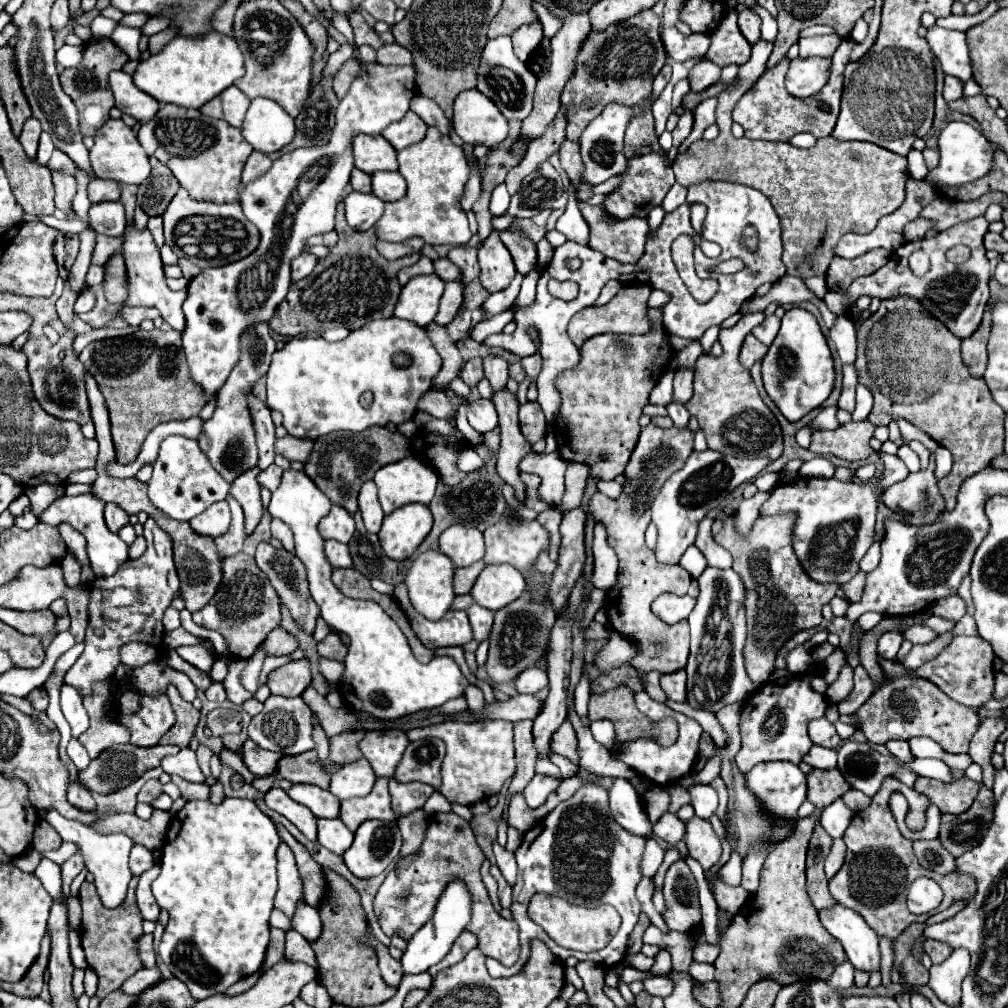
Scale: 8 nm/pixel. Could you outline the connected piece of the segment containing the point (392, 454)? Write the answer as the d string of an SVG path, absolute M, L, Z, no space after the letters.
M370 426L358 434L344 434L336 436L334 440L314 440L314 448L308 460L304 462L304 474L308 474L334 504L354 514L358 510L360 486L372 480L376 470L380 470L382 466L404 460L408 456L412 456L412 452L410 440L406 436L402 436L400 432L390 432L384 426Z

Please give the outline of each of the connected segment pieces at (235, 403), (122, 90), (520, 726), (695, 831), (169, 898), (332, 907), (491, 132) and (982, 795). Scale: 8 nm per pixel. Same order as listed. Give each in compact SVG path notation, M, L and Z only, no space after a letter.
M256 324L254 328L250 328L250 332L246 332L246 336L242 338L242 356L234 366L232 374L228 376L226 384L220 388L216 412L210 420L206 420L206 428L198 438L198 444L208 456L214 470L228 482L232 482L238 474L256 466L258 462L258 450L254 442L254 432L250 428L250 414L246 408L246 392L250 392L254 382L268 372L274 350L276 342L270 336L268 324Z
M122 70L110 72L110 88L114 92L116 108L122 110L124 114L134 116L138 122L146 122L156 116L156 112L160 108L158 102L152 96L138 90L134 86L130 74L126 74Z
M522 720L514 724L514 748L516 748L516 774L508 786L508 796L514 798L522 794L528 782L534 778L534 762L536 762L536 746L532 738L532 720Z
M698 816L688 820L684 840L688 846L688 854L692 858L696 858L704 870L708 870L720 862L722 844L708 820L702 820Z
M224 798L220 804L214 804L210 800L190 800L178 814L174 814L170 826L174 826L174 828L170 828L170 832L166 834L166 844L162 848L162 860L160 860L162 872L152 884L152 894L158 902L158 906L166 908L170 914L158 954L164 960L164 964L170 968L170 972L176 978L180 978L184 984L188 984L190 992L194 992L196 1000L200 1000L200 994L218 994L218 992L222 992L222 986L232 986L236 980L240 980L248 974L254 974L262 968L266 946L268 946L268 936L270 936L268 918L274 908L272 902L274 902L274 894L276 894L276 848L282 840L276 832L276 826L272 824L272 820L266 814L262 814L252 800L246 800L246 798Z
M322 868L324 872L324 898L318 906L318 914L322 918L322 934L310 946L316 952L318 970L316 980L328 990L330 998L336 1004L344 1006L374 1006L382 1004L396 994L394 988L384 984L378 968L376 950L364 940L366 932L370 932L366 912L360 904L360 894L356 888L348 884L346 878L336 874L330 868Z
M476 88L462 92L454 102L452 124L456 134L474 146L484 144L494 148L508 136L508 120L496 104Z
M980 788L974 804L962 814L942 814L940 840L952 856L962 856L970 848L978 846L986 836L994 816L994 794L988 788Z

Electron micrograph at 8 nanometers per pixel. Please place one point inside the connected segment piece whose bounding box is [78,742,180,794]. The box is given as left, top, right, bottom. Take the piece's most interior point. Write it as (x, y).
(116, 767)

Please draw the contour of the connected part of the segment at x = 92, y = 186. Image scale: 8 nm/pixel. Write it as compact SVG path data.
M90 180L88 184L88 198L92 204L106 202L106 200L118 200L120 198L120 188L118 182L114 180Z

